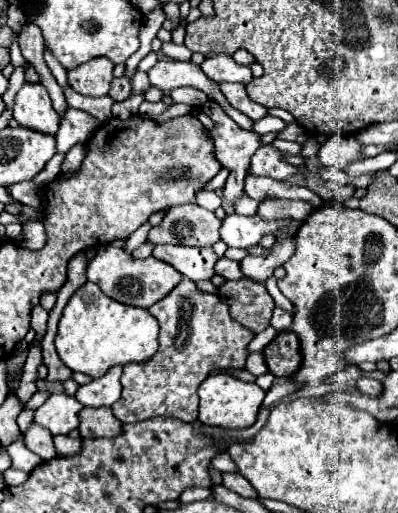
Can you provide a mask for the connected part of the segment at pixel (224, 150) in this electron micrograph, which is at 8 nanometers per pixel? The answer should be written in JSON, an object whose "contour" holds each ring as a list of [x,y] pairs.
{"contour":[[[208,101],[208,103],[206,103],[206,115],[214,121],[214,127],[212,127],[212,129],[206,129],[206,133],[212,135],[214,155],[216,155],[216,159],[220,161],[220,165],[230,171],[230,175],[228,175],[224,187],[222,187],[222,195],[234,203],[238,197],[244,195],[244,177],[246,177],[246,173],[248,173],[250,159],[252,159],[254,151],[260,147],[260,135],[256,137],[256,133],[238,127],[214,101]]]}

